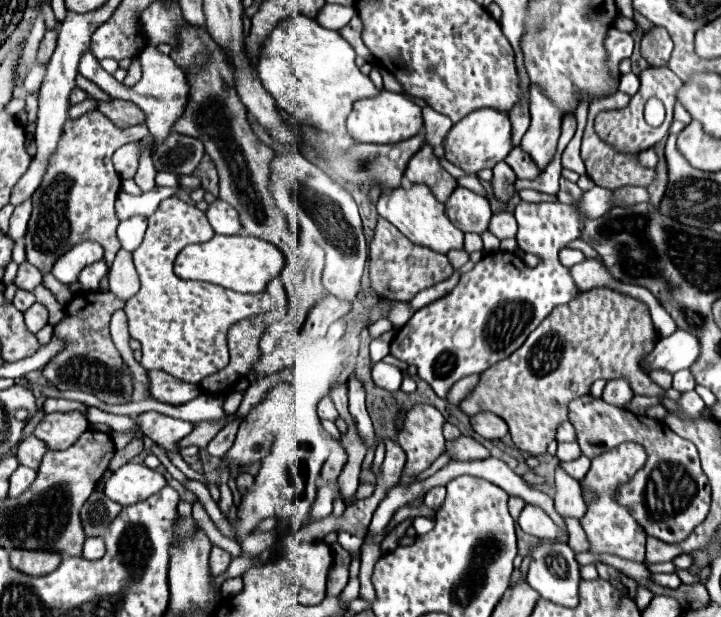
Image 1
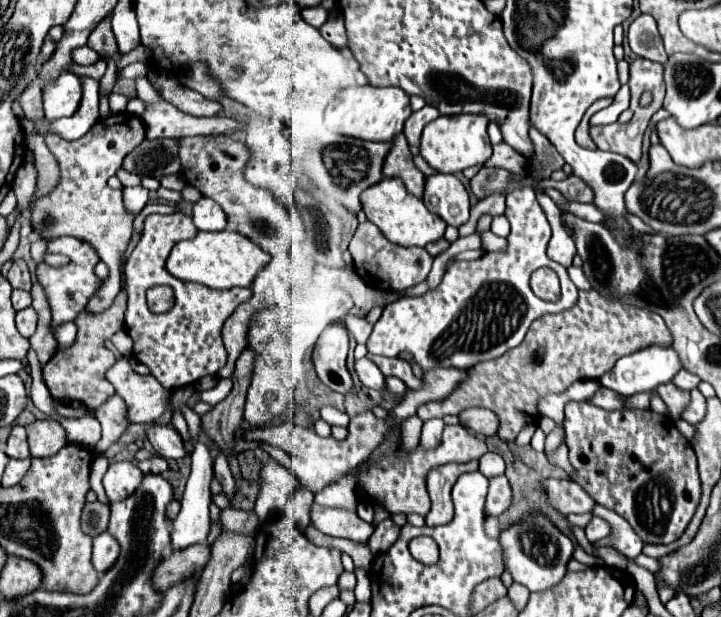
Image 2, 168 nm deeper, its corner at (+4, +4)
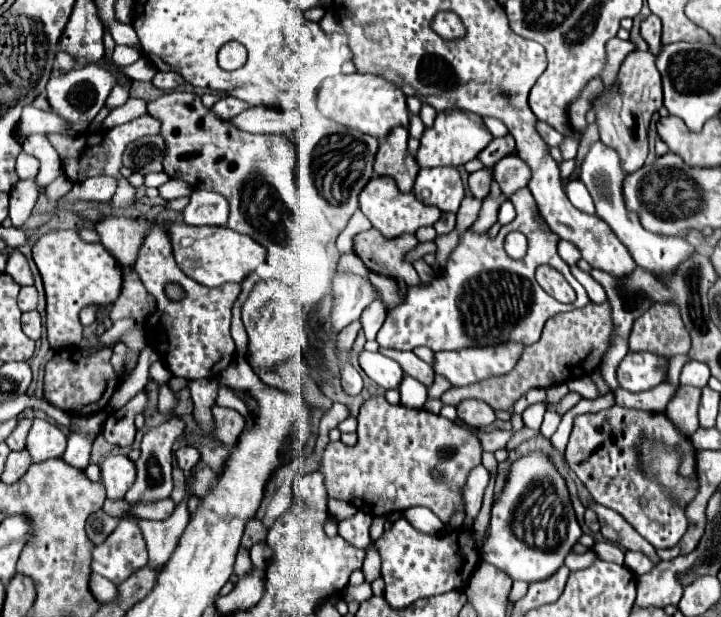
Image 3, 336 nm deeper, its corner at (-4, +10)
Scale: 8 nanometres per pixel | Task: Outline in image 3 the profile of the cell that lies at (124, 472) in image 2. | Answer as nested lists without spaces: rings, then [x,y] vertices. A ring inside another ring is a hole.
[[[108,456],[102,464],[102,484],[106,486],[108,498],[122,500],[136,478],[136,466],[128,456]]]

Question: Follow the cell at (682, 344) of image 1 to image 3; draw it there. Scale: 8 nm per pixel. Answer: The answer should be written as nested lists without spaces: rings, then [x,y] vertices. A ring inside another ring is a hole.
[[[628,352],[620,362],[616,374],[624,390],[644,392],[664,382],[668,374],[668,366],[670,366],[668,356],[660,356],[652,352]]]

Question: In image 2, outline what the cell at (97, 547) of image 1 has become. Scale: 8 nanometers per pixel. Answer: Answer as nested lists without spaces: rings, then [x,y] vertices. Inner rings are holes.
[[[102,532],[100,536],[94,538],[94,552],[92,552],[92,564],[98,574],[108,572],[120,556],[120,544],[116,542],[110,532]]]

